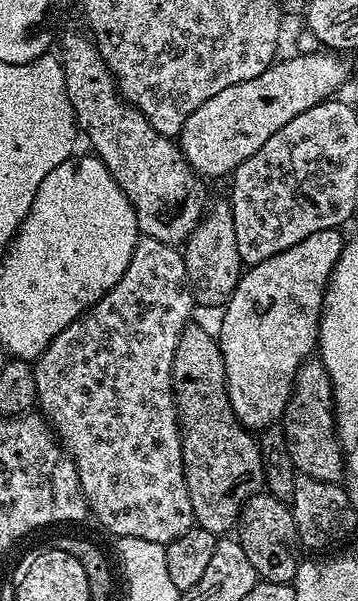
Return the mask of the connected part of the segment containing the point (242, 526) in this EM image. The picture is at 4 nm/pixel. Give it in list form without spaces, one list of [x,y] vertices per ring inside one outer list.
[[[260,491],[250,497],[243,506],[241,520],[237,526],[237,540],[245,555],[249,555],[249,563],[253,563],[256,574],[262,580],[282,585],[294,582],[301,560],[301,542],[288,502],[278,501],[266,491]]]

